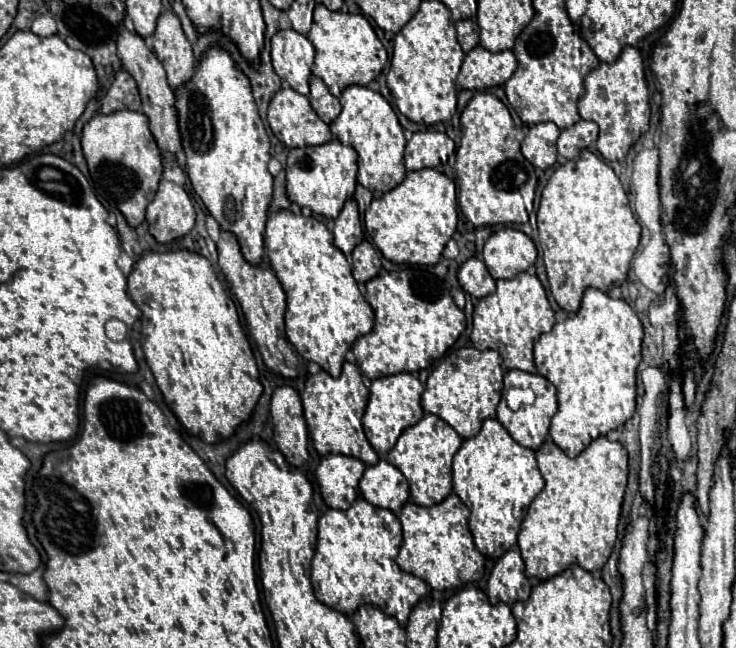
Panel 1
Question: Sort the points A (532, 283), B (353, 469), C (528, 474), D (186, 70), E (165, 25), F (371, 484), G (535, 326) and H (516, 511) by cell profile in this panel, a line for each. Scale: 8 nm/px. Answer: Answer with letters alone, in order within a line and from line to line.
A G
B
C H
D E
F

